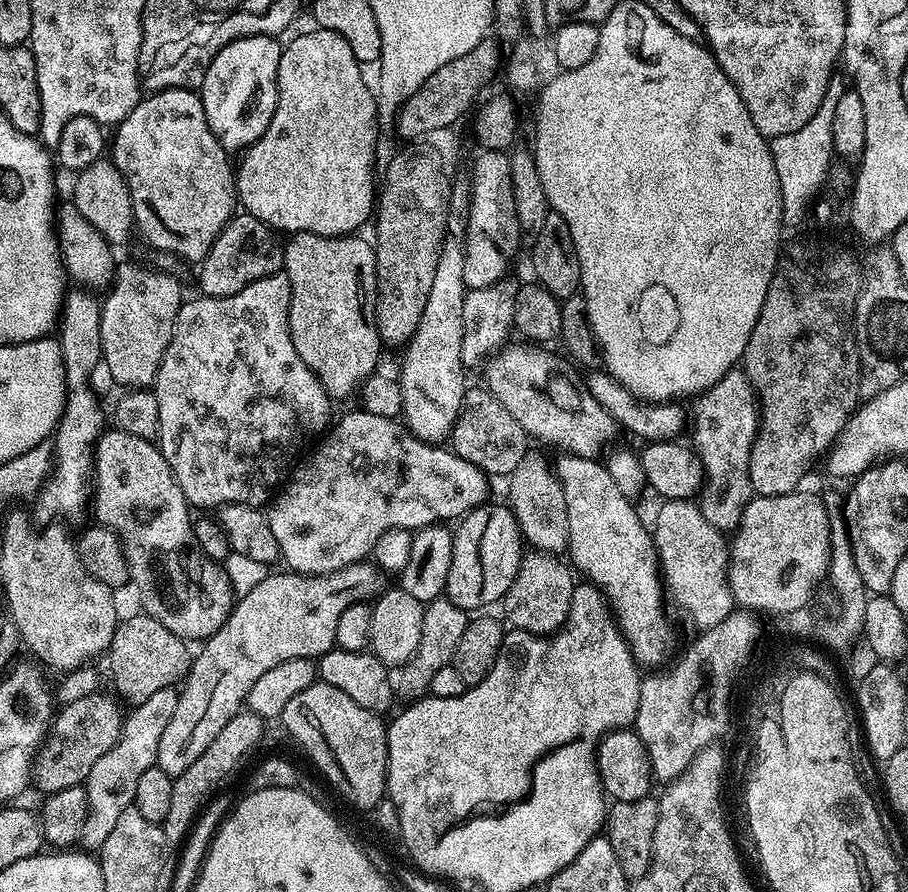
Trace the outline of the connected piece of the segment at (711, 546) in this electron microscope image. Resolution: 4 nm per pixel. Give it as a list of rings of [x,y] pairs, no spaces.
[[[666,500],[656,512],[656,525],[651,525],[660,559],[660,575],[667,599],[696,627],[705,630],[718,626],[734,610],[728,581],[729,541],[706,518],[702,518],[699,503],[692,500]]]

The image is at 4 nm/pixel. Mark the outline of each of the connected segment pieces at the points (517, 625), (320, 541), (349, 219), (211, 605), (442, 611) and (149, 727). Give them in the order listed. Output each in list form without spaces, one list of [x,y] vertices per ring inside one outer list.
[[[535,550],[525,551],[520,557],[518,574],[502,601],[502,608],[508,611],[507,623],[512,623],[513,629],[546,636],[564,625],[572,601],[574,572],[567,563],[559,564],[556,560],[559,559],[555,555]]]
[[[357,410],[346,413],[335,424],[336,421],[327,429],[312,457],[293,474],[292,481],[279,489],[280,497],[278,492],[266,508],[280,560],[301,576],[329,576],[331,572],[361,563],[371,557],[372,547],[386,530],[419,530],[431,524],[456,522],[489,499],[490,480],[483,470],[447,447],[419,440],[399,419]]]
[[[313,27],[313,32],[304,32],[293,38],[289,44],[285,43],[280,50],[280,61],[276,71],[276,109],[274,118],[270,118],[270,126],[266,126],[266,134],[258,138],[250,147],[244,149],[235,169],[236,195],[238,204],[243,211],[249,212],[254,218],[277,233],[295,234],[297,232],[313,232],[319,236],[350,236],[361,231],[364,223],[369,223],[374,212],[374,201],[378,196],[378,168],[376,172],[376,124],[378,125],[378,109],[376,96],[368,89],[364,81],[365,69],[359,60],[354,58],[354,50],[350,50],[346,38],[342,34],[334,34],[334,30]]]
[[[108,430],[101,435],[94,449],[94,491],[90,496],[90,508],[96,511],[95,523],[111,530],[122,542],[131,583],[136,583],[136,592],[144,607],[141,609],[147,615],[162,622],[166,630],[178,634],[185,642],[203,642],[220,629],[234,607],[230,580],[217,561],[196,547],[192,529],[194,516],[191,516],[188,500],[153,441],[119,430]]]
[[[446,598],[427,601],[422,614],[422,638],[418,638],[418,650],[408,661],[395,669],[392,681],[392,695],[397,701],[411,702],[429,695],[430,678],[442,670],[442,666],[452,663],[454,650],[462,639],[470,616],[464,609],[454,606]]]
[[[175,687],[158,690],[146,702],[135,705],[124,718],[124,730],[120,733],[120,740],[113,748],[106,750],[98,762],[94,762],[94,770],[90,770],[84,793],[88,796],[88,813],[86,822],[82,826],[82,834],[78,841],[84,850],[99,850],[102,842],[110,830],[114,830],[122,810],[133,807],[134,790],[138,787],[138,778],[145,771],[150,770],[156,763],[158,741],[166,730],[166,722],[174,715],[178,706],[179,691]]]

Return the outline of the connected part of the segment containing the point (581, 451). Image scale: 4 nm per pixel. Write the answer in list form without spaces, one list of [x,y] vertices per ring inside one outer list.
[[[509,343],[488,357],[483,369],[484,376],[488,379],[488,391],[494,394],[494,398],[498,398],[498,402],[502,402],[502,406],[506,406],[506,410],[510,410],[514,422],[518,422],[518,426],[522,426],[524,433],[533,441],[541,440],[544,444],[553,444],[554,447],[561,448],[561,453],[569,456],[581,456],[587,460],[603,457],[609,447],[608,439],[611,438],[612,431],[617,431],[618,428],[612,415],[602,410],[598,398],[594,398],[594,394],[586,390],[582,380],[576,377],[577,369],[563,355],[555,356],[552,352],[542,352],[538,349],[541,347],[519,343]]]

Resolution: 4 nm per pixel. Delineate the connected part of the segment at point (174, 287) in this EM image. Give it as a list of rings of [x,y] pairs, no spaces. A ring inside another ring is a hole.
[[[121,263],[114,273],[114,279],[103,297],[100,309],[100,325],[102,326],[102,359],[110,366],[110,374],[117,385],[125,389],[151,389],[156,382],[158,366],[166,354],[166,346],[172,337],[176,315],[182,303],[180,284],[172,277],[173,273],[155,266],[147,268],[144,264]]]

